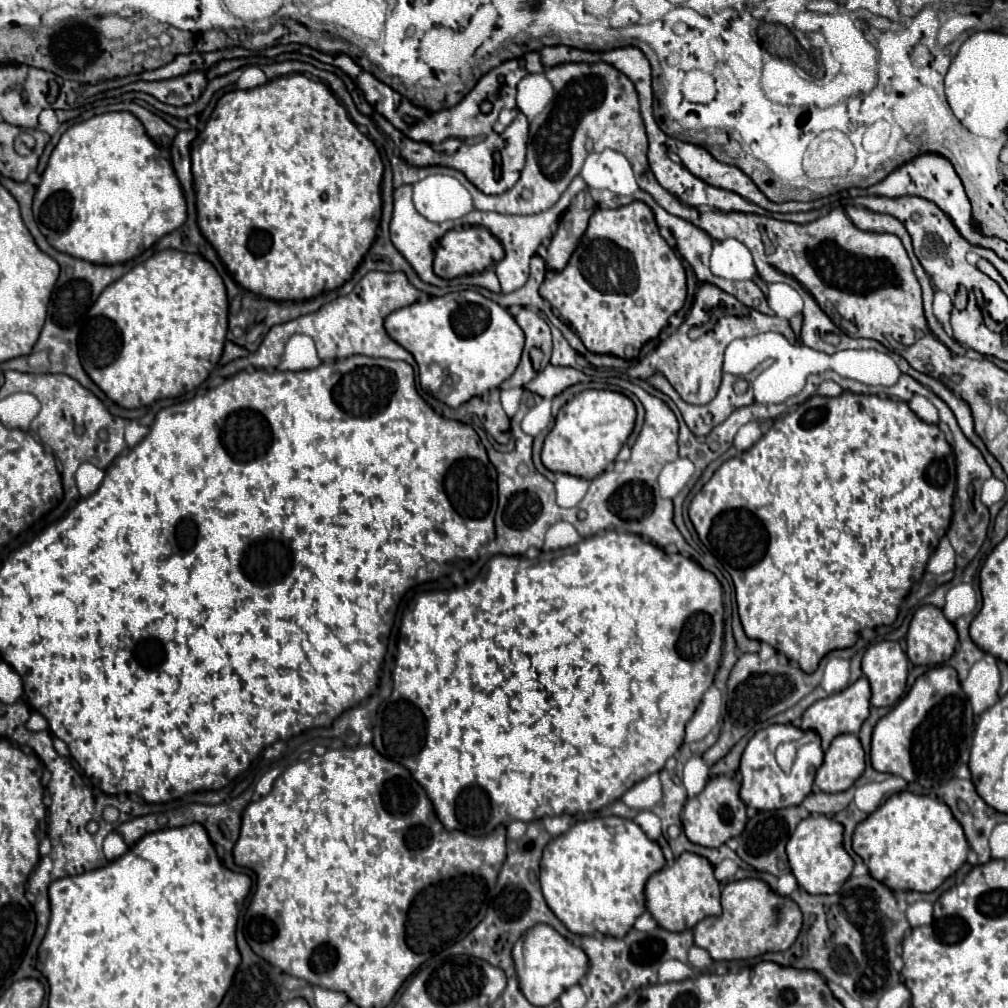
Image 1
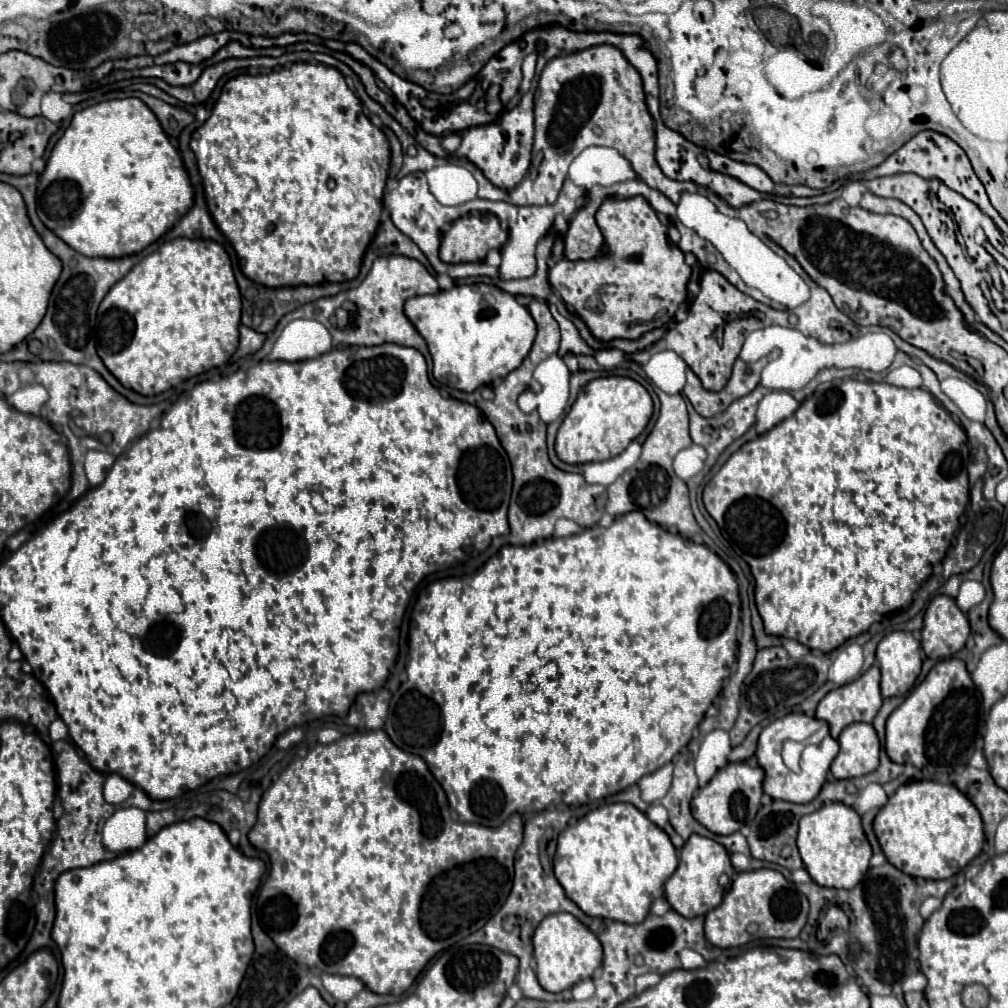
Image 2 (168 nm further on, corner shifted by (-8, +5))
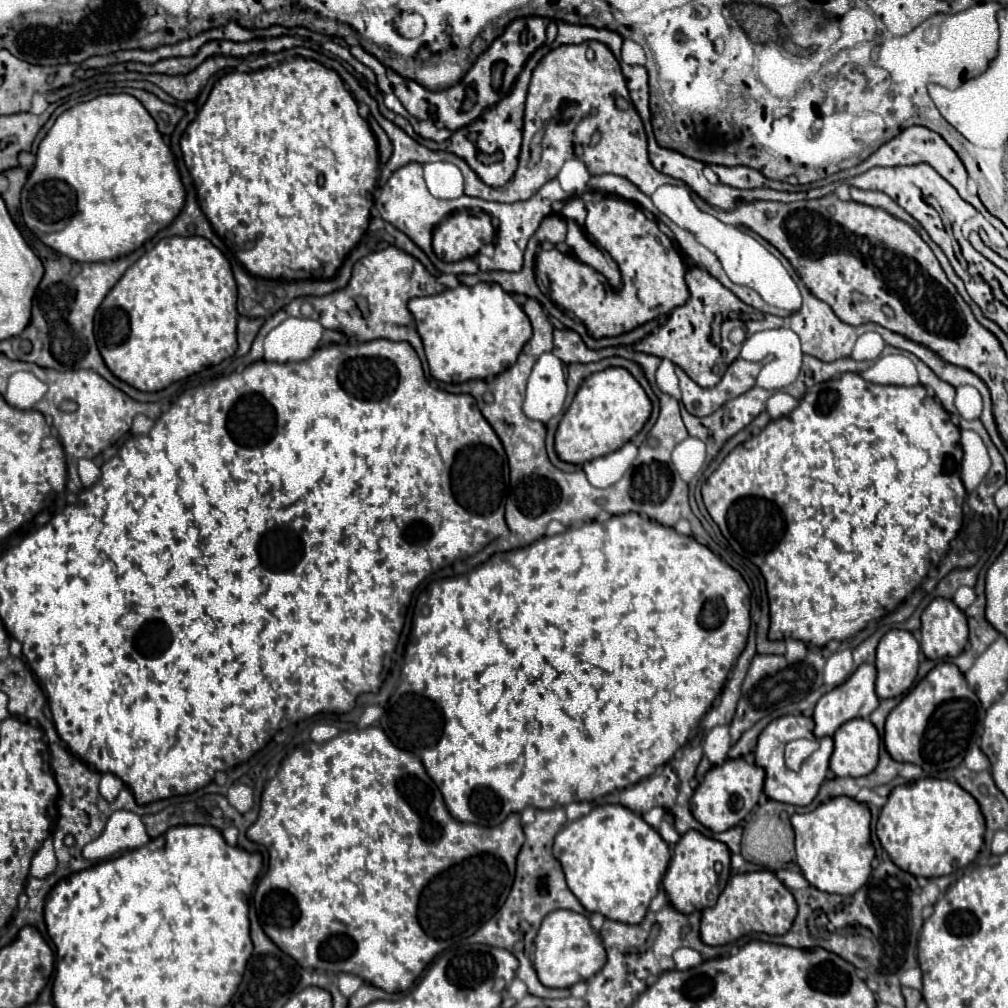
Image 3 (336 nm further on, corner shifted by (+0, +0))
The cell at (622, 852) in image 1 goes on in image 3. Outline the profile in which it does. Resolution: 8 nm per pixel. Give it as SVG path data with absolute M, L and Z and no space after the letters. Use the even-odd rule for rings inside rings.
M604 804L558 832L554 856L564 868L568 888L588 912L600 912L624 924L640 924L668 868L670 848L642 816L620 804Z

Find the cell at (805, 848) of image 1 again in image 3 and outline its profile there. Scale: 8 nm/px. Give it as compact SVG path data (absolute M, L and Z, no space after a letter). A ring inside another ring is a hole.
M838 796L812 812L794 814L792 828L796 832L796 862L814 888L848 896L866 884L876 858L870 840L870 810L866 804L848 796Z

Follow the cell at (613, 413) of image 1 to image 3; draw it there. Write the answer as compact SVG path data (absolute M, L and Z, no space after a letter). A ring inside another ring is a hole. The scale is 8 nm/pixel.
M606 368L586 378L556 430L556 452L564 462L584 464L622 448L650 418L652 402L626 368Z

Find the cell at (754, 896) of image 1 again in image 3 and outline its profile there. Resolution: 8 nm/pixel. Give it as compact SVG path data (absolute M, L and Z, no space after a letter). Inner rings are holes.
M770 870L736 874L728 880L716 906L702 912L700 936L710 946L720 946L734 942L746 932L766 932L766 934L786 934L796 918L796 900L792 892L776 878Z

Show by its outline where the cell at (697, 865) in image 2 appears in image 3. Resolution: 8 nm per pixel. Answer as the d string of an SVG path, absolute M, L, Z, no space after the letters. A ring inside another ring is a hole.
M690 830L686 832L680 842L674 848L674 856L668 864L668 870L664 874L662 886L672 902L672 906L682 912L682 914L690 914L694 910L704 910L716 904L718 896L720 896L720 882L718 882L718 874L714 870L716 862L730 862L730 850L726 848L726 844L704 836L698 830Z

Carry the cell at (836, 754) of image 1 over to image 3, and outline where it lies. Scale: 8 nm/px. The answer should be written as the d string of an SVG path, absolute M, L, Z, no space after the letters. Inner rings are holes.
M848 720L834 734L830 770L836 776L866 776L878 764L880 736L870 720Z

